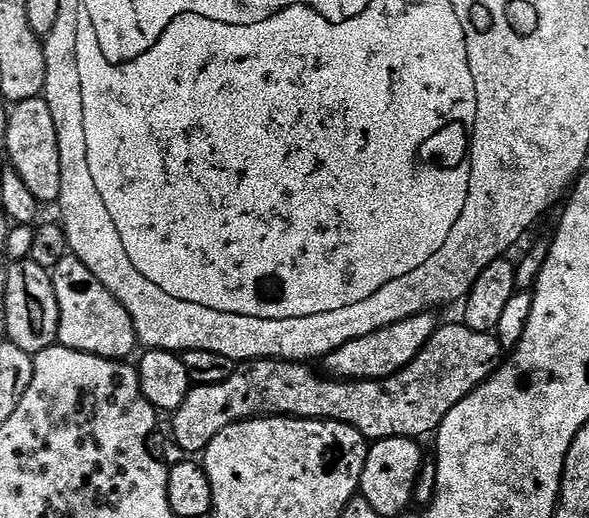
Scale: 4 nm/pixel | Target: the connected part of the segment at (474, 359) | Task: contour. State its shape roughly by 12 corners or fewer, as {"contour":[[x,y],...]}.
{"contour":[[440,326],[409,365],[344,381],[287,359],[192,386],[191,457],[256,417],[418,440],[491,376],[494,334]]}

